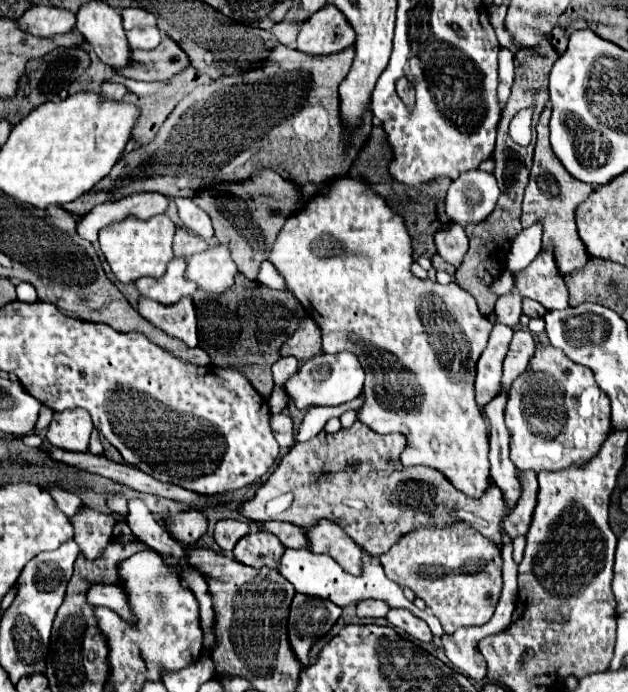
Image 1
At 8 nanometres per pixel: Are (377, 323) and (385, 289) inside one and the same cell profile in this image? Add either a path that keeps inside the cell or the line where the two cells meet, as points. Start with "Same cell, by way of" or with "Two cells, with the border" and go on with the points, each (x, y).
Same cell, by way of (384, 305)

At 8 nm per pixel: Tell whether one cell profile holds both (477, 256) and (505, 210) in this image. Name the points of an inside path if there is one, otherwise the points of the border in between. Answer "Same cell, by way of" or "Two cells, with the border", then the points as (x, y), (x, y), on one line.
Same cell, by way of (500, 237)

